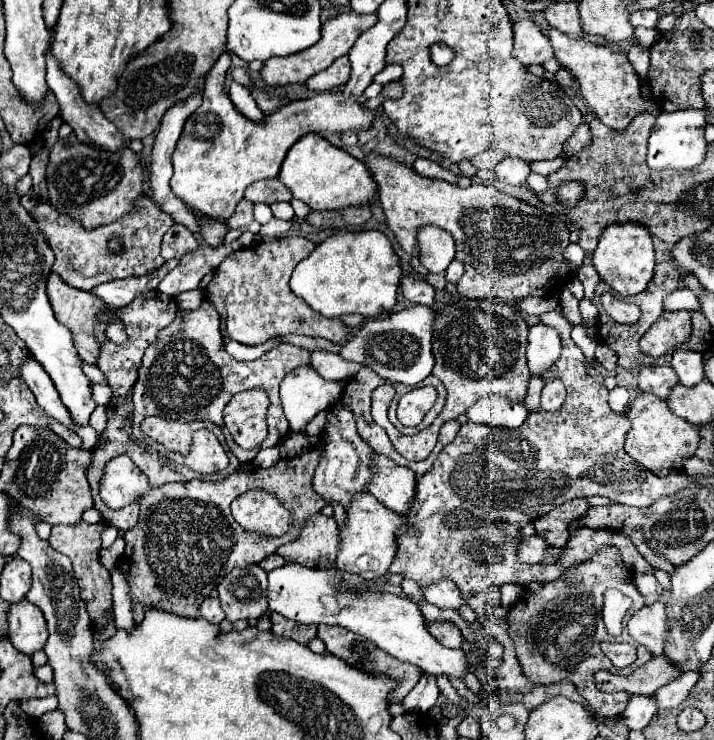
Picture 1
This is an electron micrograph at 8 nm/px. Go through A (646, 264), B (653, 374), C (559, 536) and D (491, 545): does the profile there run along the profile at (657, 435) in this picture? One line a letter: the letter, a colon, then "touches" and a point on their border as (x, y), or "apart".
A: apart
B: touches (654, 394)
C: apart
D: touches (635, 459)

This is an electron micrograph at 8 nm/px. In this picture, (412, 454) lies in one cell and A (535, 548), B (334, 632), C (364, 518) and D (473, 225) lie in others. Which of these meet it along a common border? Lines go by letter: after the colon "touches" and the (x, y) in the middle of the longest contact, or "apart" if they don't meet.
A: apart
B: apart
C: apart
D: touches (488, 298)

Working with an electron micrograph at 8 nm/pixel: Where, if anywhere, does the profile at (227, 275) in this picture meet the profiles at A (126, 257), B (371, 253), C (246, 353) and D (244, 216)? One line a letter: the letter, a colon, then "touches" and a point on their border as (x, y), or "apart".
A: apart
B: touches (301, 297)
C: touches (252, 345)
D: apart

